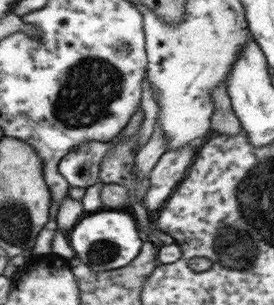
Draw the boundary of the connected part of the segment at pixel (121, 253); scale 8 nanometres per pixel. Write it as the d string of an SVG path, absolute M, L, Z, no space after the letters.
M100 209L85 214L72 227L70 242L75 258L97 272L110 271L128 265L138 254L143 241L138 234L138 223L123 209Z

